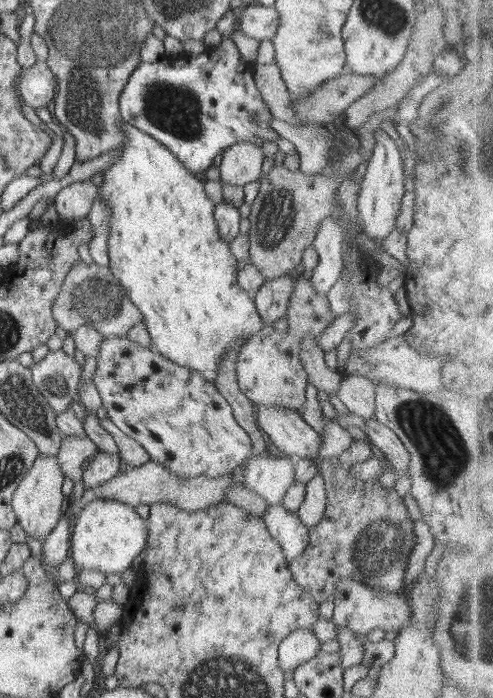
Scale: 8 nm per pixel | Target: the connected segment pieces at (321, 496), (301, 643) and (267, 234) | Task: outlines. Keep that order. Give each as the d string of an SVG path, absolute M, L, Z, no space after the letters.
M316 474L308 484L306 484L306 496L297 510L300 521L308 530L320 523L325 514L327 505L327 494L325 488L322 488L324 478Z
M311 629L290 632L279 644L279 665L283 671L293 671L321 650L321 642Z
M276 164L268 174L261 174L257 197L251 204L249 214L249 254L251 264L261 273L264 281L272 281L285 275L298 274L303 252L315 240L320 222L338 209L334 199L334 178L316 173L307 175L300 169L291 171Z

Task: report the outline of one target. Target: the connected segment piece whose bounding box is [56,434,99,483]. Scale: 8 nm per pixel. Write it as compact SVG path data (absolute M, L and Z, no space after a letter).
M64 434L60 450L56 454L64 478L68 477L76 483L82 481L82 464L97 451L98 447L86 434L84 436Z

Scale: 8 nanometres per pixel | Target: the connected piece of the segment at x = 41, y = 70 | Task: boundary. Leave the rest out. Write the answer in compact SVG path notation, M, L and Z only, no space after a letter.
M38 61L22 72L19 90L24 102L33 109L51 108L57 80L46 61Z

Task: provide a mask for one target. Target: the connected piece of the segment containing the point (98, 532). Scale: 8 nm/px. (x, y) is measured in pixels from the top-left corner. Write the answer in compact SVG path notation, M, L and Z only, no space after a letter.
M114 499L83 501L71 533L69 554L77 570L97 571L104 574L123 573L136 567L139 554L148 540L147 521L140 518L134 507Z

